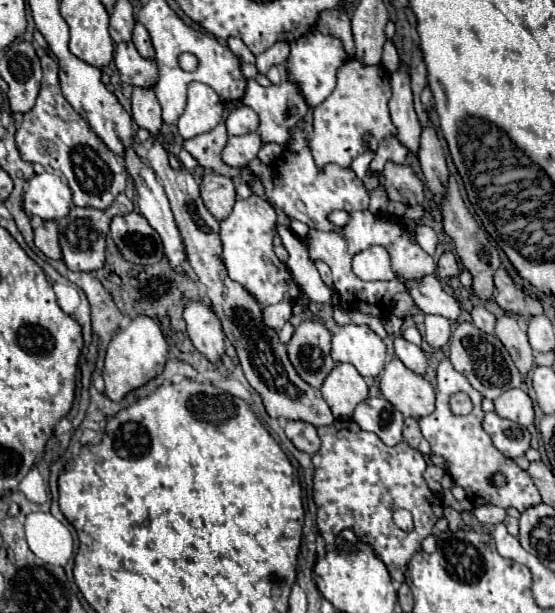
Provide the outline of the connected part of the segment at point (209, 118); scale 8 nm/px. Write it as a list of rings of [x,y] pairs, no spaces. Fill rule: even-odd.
[[[192,82],[188,86],[186,108],[176,124],[180,136],[188,140],[210,132],[222,120],[222,110],[224,102],[208,84]]]

